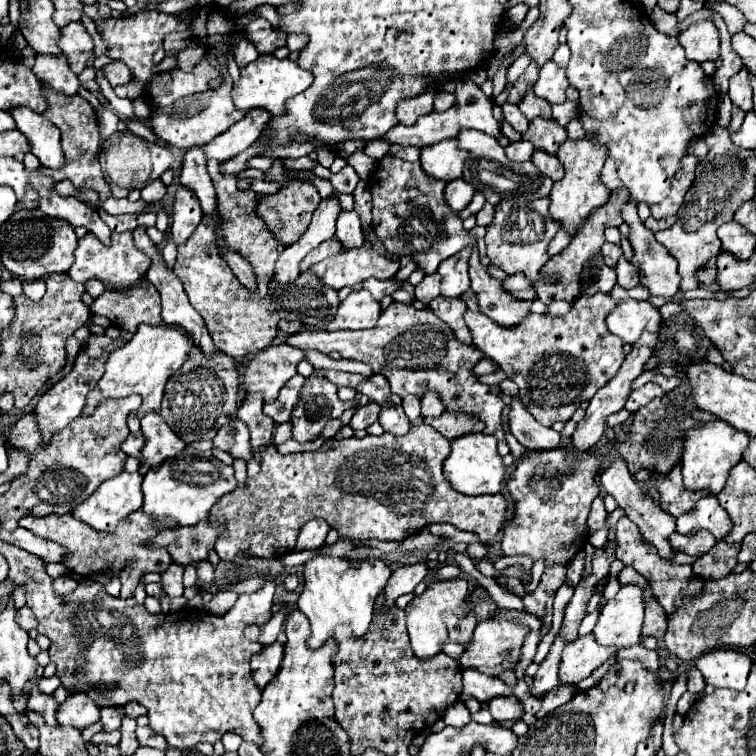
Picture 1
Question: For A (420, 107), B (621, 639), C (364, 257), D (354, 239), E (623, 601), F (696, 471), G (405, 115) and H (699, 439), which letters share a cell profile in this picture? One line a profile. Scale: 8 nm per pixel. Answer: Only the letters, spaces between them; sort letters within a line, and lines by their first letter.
A G
B E
C
D
F H

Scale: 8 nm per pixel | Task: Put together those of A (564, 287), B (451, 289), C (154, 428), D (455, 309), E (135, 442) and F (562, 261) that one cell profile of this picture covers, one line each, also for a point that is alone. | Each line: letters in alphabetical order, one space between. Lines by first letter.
A F
B
C
D
E

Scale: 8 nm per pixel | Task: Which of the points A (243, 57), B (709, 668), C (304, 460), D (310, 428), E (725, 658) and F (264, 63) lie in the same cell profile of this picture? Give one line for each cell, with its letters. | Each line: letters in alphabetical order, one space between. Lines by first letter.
A
B E
C
D
F

